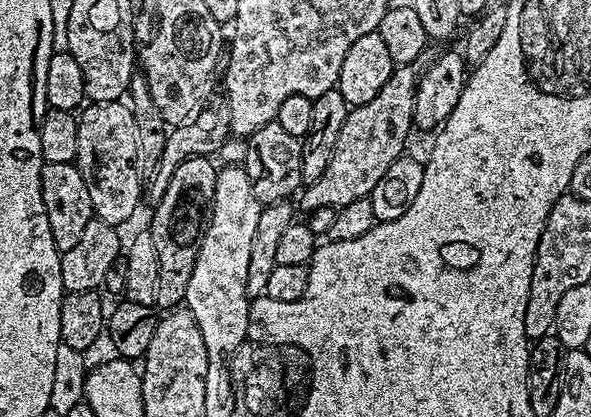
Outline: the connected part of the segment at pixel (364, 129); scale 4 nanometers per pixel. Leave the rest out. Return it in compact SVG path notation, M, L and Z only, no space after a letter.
M419 57L411 64L396 67L387 84L379 88L379 93L372 100L350 109L347 120L343 120L335 152L331 152L331 164L327 164L327 172L300 191L299 199L305 212L315 211L320 206L346 206L351 204L351 200L368 198L375 184L379 184L383 172L387 172L387 168L391 168L391 164L395 164L395 160L406 153L405 141L409 138L409 130L414 129L417 85L425 75L426 65L426 59Z

